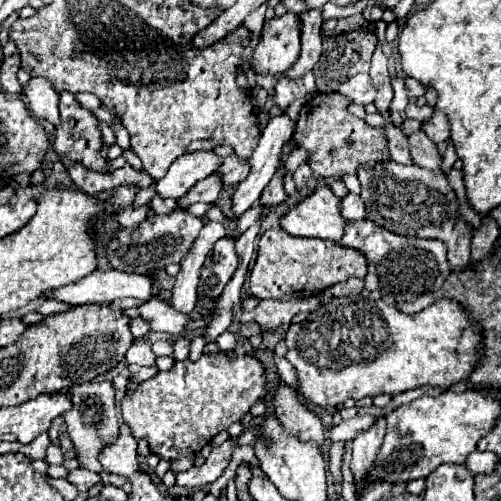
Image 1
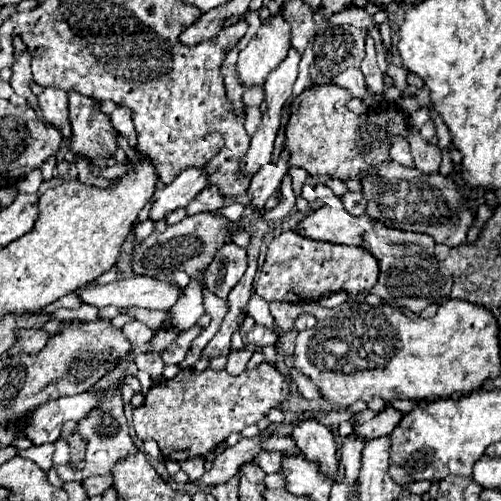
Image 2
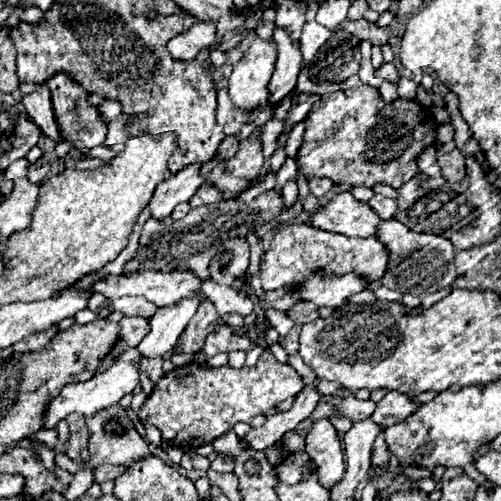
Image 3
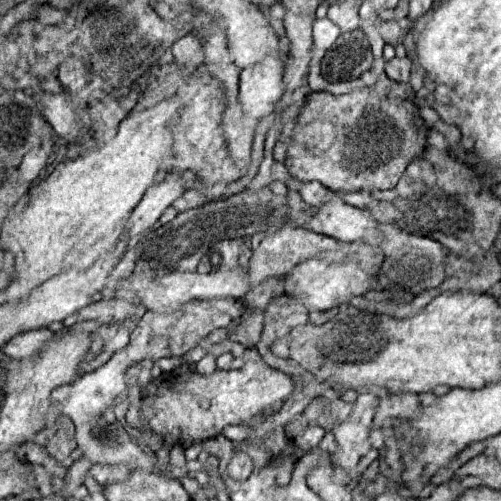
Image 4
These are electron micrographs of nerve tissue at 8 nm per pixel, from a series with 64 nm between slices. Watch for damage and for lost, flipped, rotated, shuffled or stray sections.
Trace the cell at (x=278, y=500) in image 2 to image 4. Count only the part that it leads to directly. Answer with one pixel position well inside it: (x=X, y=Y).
(x=297, y=499)

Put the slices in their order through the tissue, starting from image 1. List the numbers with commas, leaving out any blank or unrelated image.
1, 2, 3, 4

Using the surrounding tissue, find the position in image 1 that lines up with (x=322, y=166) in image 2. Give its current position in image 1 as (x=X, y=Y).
(x=330, y=172)

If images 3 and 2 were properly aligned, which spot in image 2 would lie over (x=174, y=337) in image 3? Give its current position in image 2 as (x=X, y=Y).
(x=171, y=345)

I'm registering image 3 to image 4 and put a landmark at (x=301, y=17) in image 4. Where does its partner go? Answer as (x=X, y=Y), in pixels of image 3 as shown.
(x=290, y=19)

